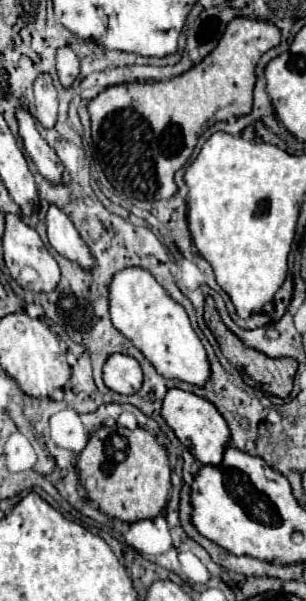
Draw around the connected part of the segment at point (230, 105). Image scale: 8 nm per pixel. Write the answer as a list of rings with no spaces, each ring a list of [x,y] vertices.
[[[235,17],[217,47],[189,71],[173,77],[169,81],[155,83],[123,83],[113,85],[101,91],[95,99],[89,101],[87,109],[91,115],[91,137],[95,145],[95,153],[103,173],[109,183],[127,197],[133,199],[169,199],[177,193],[177,185],[173,175],[181,169],[191,157],[197,135],[203,127],[209,127],[217,121],[227,121],[229,117],[243,117],[251,111],[253,105],[253,85],[255,85],[255,65],[265,51],[279,45],[281,31],[269,21],[257,21],[247,17]]]

